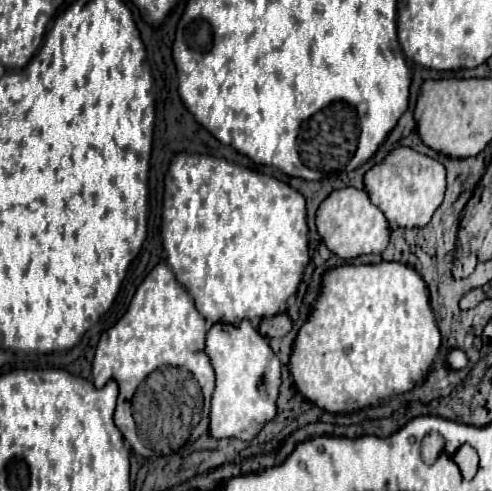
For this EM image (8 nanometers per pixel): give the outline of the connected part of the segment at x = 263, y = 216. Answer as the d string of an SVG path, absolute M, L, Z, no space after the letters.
M179 153L171 161L165 177L161 219L167 263L177 281L193 297L199 313L211 323L237 325L243 319L253 323L255 319L275 317L277 313L283 313L287 299L295 295L303 283L309 265L305 197L275 177L211 155Z

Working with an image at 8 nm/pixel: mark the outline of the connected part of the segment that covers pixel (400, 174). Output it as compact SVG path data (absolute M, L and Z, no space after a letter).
M397 147L381 165L365 173L365 189L371 203L385 213L391 227L425 227L443 203L445 167L409 147Z

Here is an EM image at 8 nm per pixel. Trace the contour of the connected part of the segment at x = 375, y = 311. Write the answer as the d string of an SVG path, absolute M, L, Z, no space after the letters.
M383 261L379 265L343 265L323 275L319 301L295 339L291 375L297 389L317 407L329 413L355 413L371 405L381 405L421 385L437 359L439 347L441 333L431 311L429 291L415 269L395 261Z

